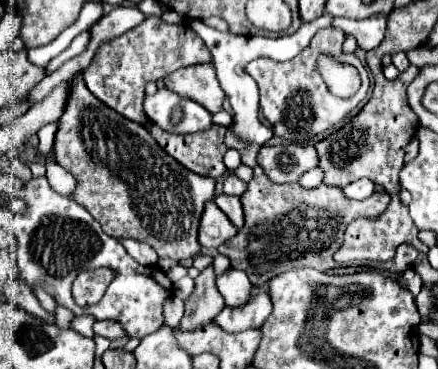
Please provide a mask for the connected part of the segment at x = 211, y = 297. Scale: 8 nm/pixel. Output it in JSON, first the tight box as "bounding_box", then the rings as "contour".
{"bounding_box":[179,267,225,327],"contour":[[[213,267],[201,271],[195,279],[195,289],[185,301],[185,315],[179,327],[199,327],[211,323],[211,319],[225,307],[223,297],[215,287],[215,273]]]}

